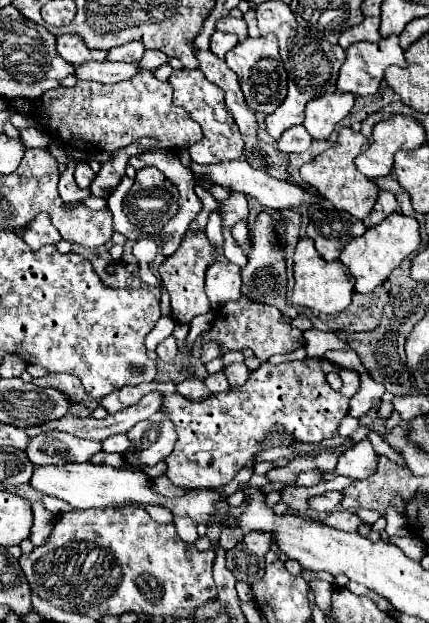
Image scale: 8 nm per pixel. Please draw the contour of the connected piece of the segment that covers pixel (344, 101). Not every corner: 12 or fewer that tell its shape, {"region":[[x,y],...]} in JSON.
{"region":[[329,94],[307,102],[303,126],[327,140],[353,108],[353,94]]}

